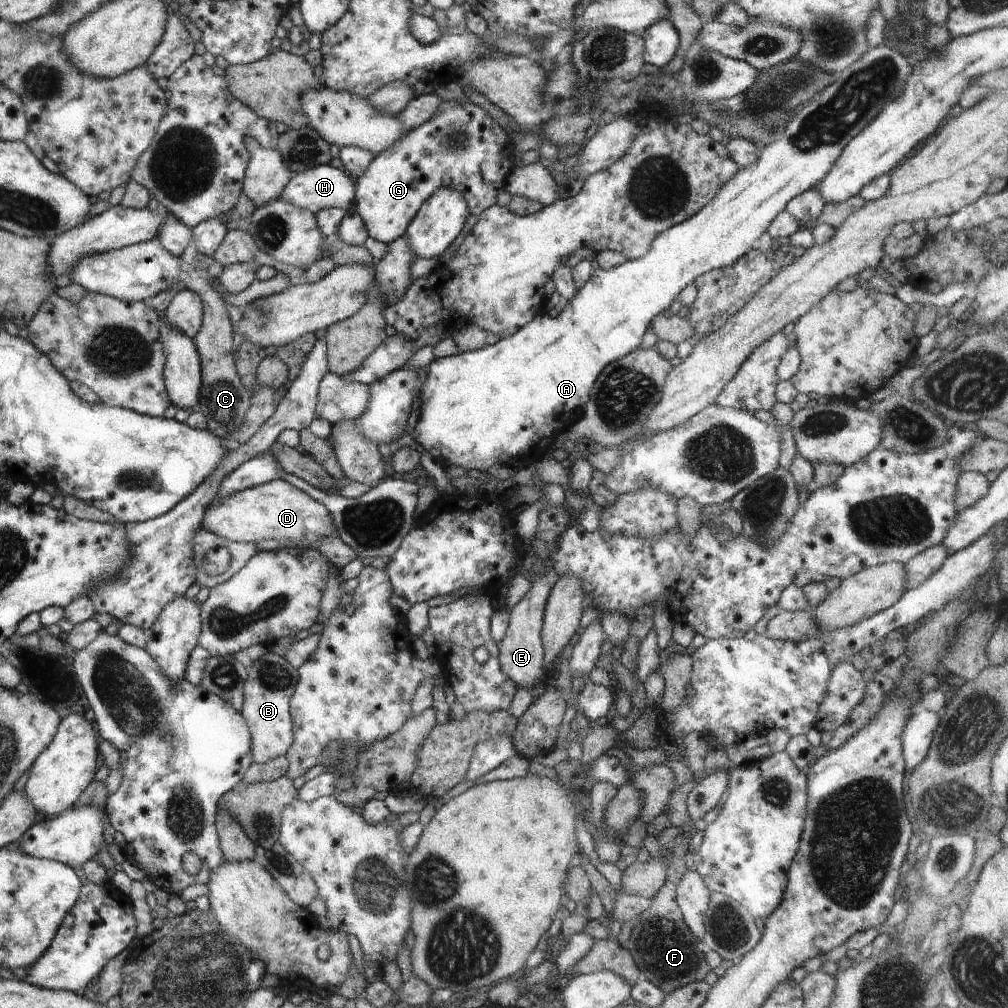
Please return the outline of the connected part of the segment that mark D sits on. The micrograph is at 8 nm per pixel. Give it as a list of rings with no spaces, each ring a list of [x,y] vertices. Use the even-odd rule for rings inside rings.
[[[281,478],[248,488],[244,492],[230,494],[226,498],[218,498],[216,504],[207,507],[201,526],[223,539],[244,543],[258,543],[268,539],[285,542],[306,540],[312,543],[336,535],[336,526],[330,512],[312,496]]]

